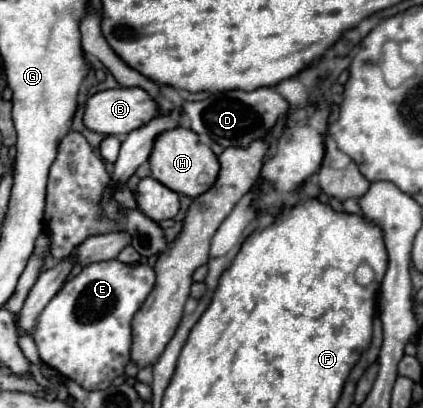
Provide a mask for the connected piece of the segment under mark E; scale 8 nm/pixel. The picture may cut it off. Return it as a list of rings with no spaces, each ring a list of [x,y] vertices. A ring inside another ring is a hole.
[[[118,259],[86,265],[78,277],[72,277],[68,283],[64,283],[64,287],[50,299],[50,303],[36,319],[36,329],[32,337],[38,345],[40,359],[54,367],[66,379],[72,379],[78,385],[82,385],[86,391],[106,389],[116,377],[124,375],[124,367],[130,361],[132,345],[130,324],[152,287],[154,269],[150,265],[126,265]]]

